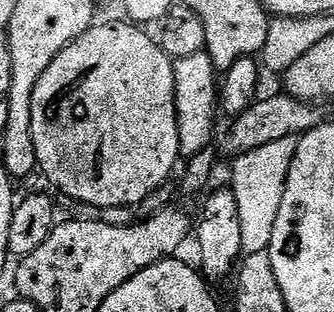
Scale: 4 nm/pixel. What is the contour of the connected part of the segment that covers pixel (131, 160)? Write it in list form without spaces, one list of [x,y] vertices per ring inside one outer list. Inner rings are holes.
[[[124,22],[125,24],[101,24],[94,23],[75,42],[71,42],[43,70],[39,82],[35,86],[33,95],[33,134],[37,138],[37,158],[42,165],[49,164],[49,180],[59,189],[60,195],[70,196],[84,204],[90,204],[93,208],[105,207],[127,207],[135,206],[147,198],[156,188],[162,188],[164,184],[170,183],[169,175],[173,172],[177,160],[182,159],[181,147],[179,146],[179,126],[177,125],[177,102],[175,100],[175,70],[174,61],[164,51],[156,39],[149,37],[144,27],[136,23]]]

